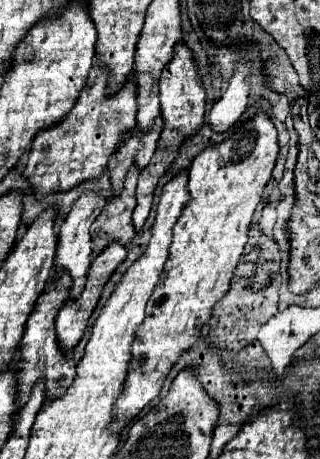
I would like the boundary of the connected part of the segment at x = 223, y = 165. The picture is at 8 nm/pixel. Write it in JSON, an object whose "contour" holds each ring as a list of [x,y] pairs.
{"contour":[[[258,112],[254,118],[240,122],[226,140],[222,140],[214,146],[206,146],[194,158],[194,162],[190,166],[190,182],[188,182],[190,202],[184,206],[184,212],[174,226],[170,256],[168,256],[164,270],[160,274],[160,280],[148,300],[146,320],[136,334],[136,344],[132,344],[132,360],[130,360],[130,368],[128,368],[128,378],[124,382],[124,392],[114,406],[114,414],[116,414],[116,418],[114,418],[116,422],[112,422],[114,432],[122,430],[148,402],[152,402],[158,396],[166,374],[170,372],[170,368],[174,366],[178,356],[194,344],[196,334],[208,322],[216,300],[222,298],[226,294],[226,290],[230,288],[232,272],[234,272],[234,268],[242,256],[242,250],[248,242],[248,228],[252,224],[254,210],[262,200],[264,186],[268,184],[268,180],[272,176],[276,156],[278,156],[276,128],[266,112]]]}

